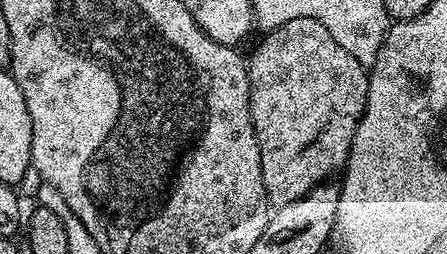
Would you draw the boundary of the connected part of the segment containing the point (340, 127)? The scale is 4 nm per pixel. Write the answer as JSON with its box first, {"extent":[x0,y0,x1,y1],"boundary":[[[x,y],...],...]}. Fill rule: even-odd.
{"extent":[247,18,368,209],"boundary":[[[290,18],[290,22],[271,29],[265,36],[268,37],[253,50],[252,60],[250,56],[247,61],[248,81],[250,82],[250,110],[252,111],[254,130],[258,138],[258,146],[262,154],[262,182],[266,186],[269,205],[273,209],[277,209],[294,202],[298,198],[302,198],[311,188],[316,188],[319,184],[331,181],[335,177],[332,175],[336,171],[337,175],[347,165],[348,155],[352,149],[352,139],[366,106],[368,72],[358,62],[358,58],[354,58],[354,54],[342,50],[342,46],[338,46],[338,42],[334,42],[334,38],[330,38],[330,30],[326,30],[326,26],[322,26],[322,22],[318,22],[314,18]]]}

